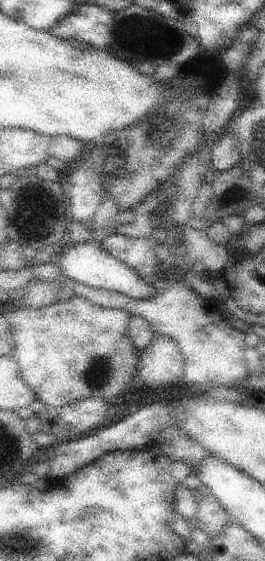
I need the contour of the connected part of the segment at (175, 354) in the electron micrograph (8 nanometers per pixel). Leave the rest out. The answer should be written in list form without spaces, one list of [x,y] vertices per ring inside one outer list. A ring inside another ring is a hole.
[[[155,333],[153,341],[141,353],[141,362],[137,373],[137,380],[143,387],[147,387],[150,391],[159,391],[159,389],[167,389],[173,384],[183,381],[184,377],[184,357],[179,344],[165,334]]]

